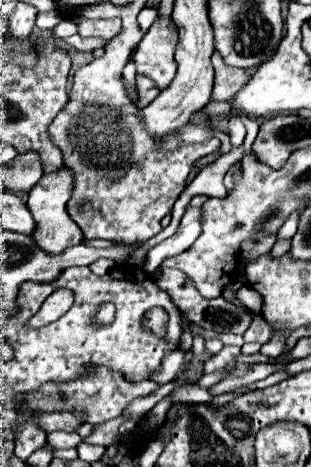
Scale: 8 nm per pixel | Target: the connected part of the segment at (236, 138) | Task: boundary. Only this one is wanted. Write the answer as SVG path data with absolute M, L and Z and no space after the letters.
M234 116L234 120L228 120L228 134L230 134L232 150L242 146L244 136L246 136L246 128L244 128L244 124L242 124L242 120L238 116Z

